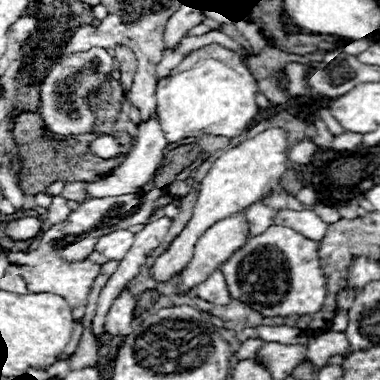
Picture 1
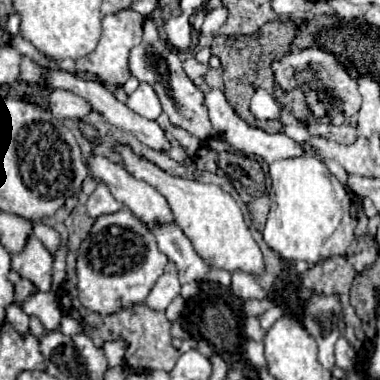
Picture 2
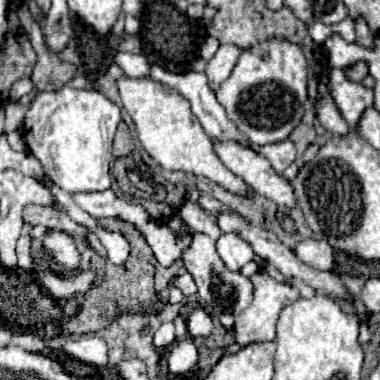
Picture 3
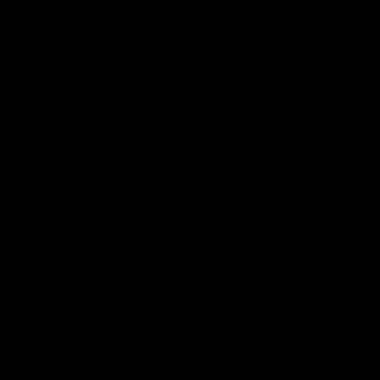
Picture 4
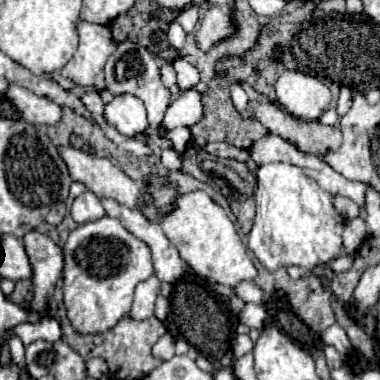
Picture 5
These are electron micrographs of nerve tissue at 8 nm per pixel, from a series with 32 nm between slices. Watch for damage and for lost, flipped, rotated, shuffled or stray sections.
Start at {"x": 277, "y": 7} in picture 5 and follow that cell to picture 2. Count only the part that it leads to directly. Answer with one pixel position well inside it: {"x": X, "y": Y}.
{"x": 289, "y": 3}

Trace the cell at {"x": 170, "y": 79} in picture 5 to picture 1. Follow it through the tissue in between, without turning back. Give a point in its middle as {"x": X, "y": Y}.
{"x": 59, "y": 210}

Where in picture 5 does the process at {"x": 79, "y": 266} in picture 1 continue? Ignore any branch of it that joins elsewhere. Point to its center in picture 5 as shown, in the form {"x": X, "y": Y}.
{"x": 87, "y": 69}

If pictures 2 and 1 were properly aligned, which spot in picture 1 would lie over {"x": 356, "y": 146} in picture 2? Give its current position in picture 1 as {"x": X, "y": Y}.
{"x": 138, "y": 51}

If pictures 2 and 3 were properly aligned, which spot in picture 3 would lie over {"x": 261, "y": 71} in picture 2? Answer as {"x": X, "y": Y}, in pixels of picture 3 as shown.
{"x": 116, "y": 281}

